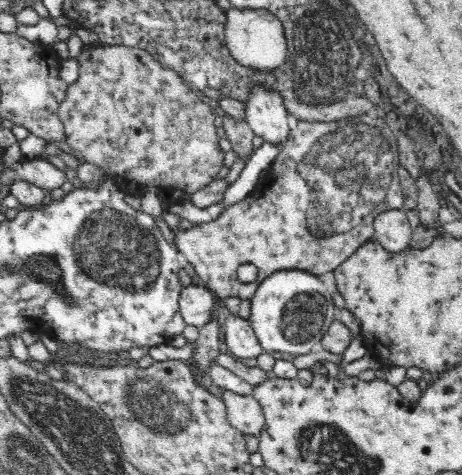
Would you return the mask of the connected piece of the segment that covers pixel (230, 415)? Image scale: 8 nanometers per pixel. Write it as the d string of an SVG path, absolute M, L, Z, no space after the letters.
M225 390L221 399L226 407L228 422L245 435L254 435L259 438L265 416L261 404L253 395L241 395Z

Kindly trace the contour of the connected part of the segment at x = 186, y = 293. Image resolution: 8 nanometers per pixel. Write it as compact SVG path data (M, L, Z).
M203 285L184 287L179 297L180 312L186 324L201 329L217 308L217 298Z

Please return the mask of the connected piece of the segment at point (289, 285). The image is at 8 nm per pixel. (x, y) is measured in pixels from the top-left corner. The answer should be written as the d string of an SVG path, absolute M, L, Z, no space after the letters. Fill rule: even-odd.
M282 270L274 272L268 276L256 290L251 301L251 314L248 321L258 337L258 341L262 349L266 353L292 353L296 356L302 356L314 351L313 347L317 343L321 343L321 338L324 333L327 333L327 328L334 321L334 297L326 284L322 282L319 276L315 276L310 272L300 270Z

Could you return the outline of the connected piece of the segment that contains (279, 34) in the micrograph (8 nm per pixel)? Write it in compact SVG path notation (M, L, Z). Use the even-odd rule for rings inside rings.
M231 7L226 10L224 25L225 44L230 54L240 65L264 71L274 72L287 61L287 46L284 27L281 20L265 10L241 10Z

